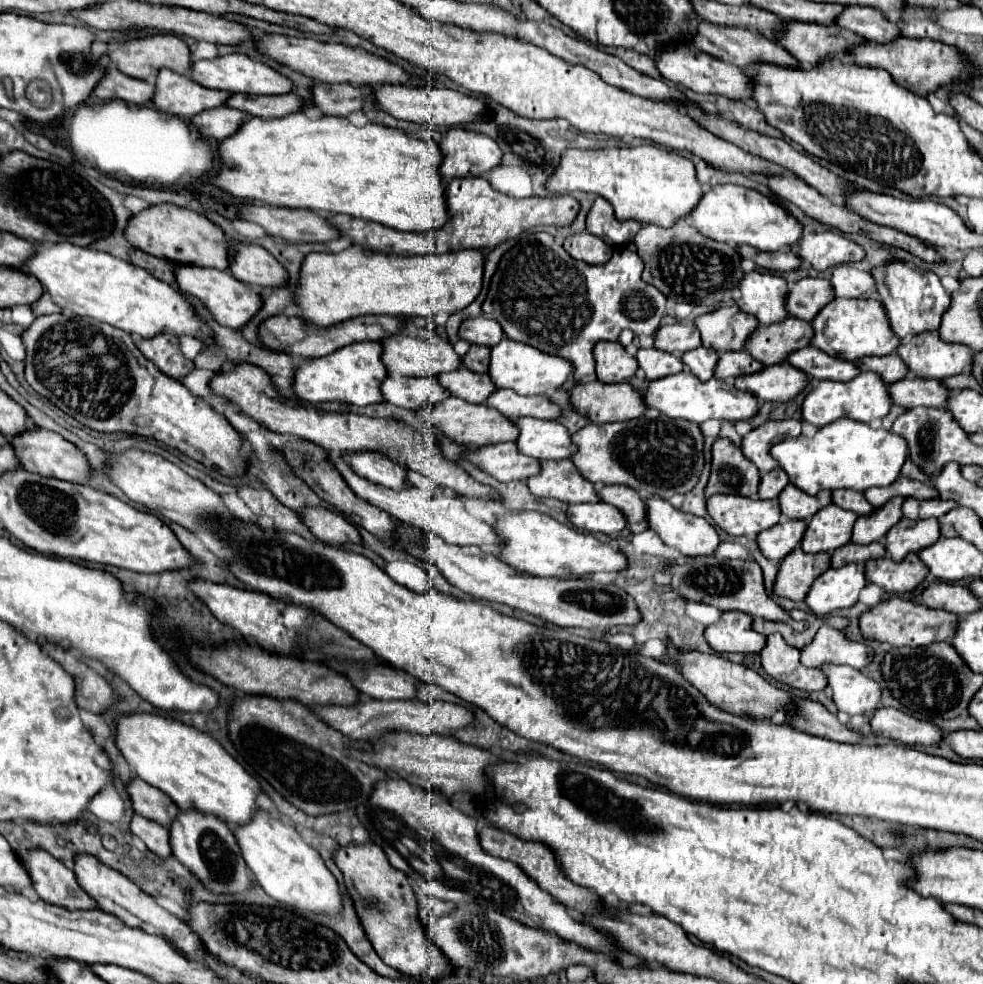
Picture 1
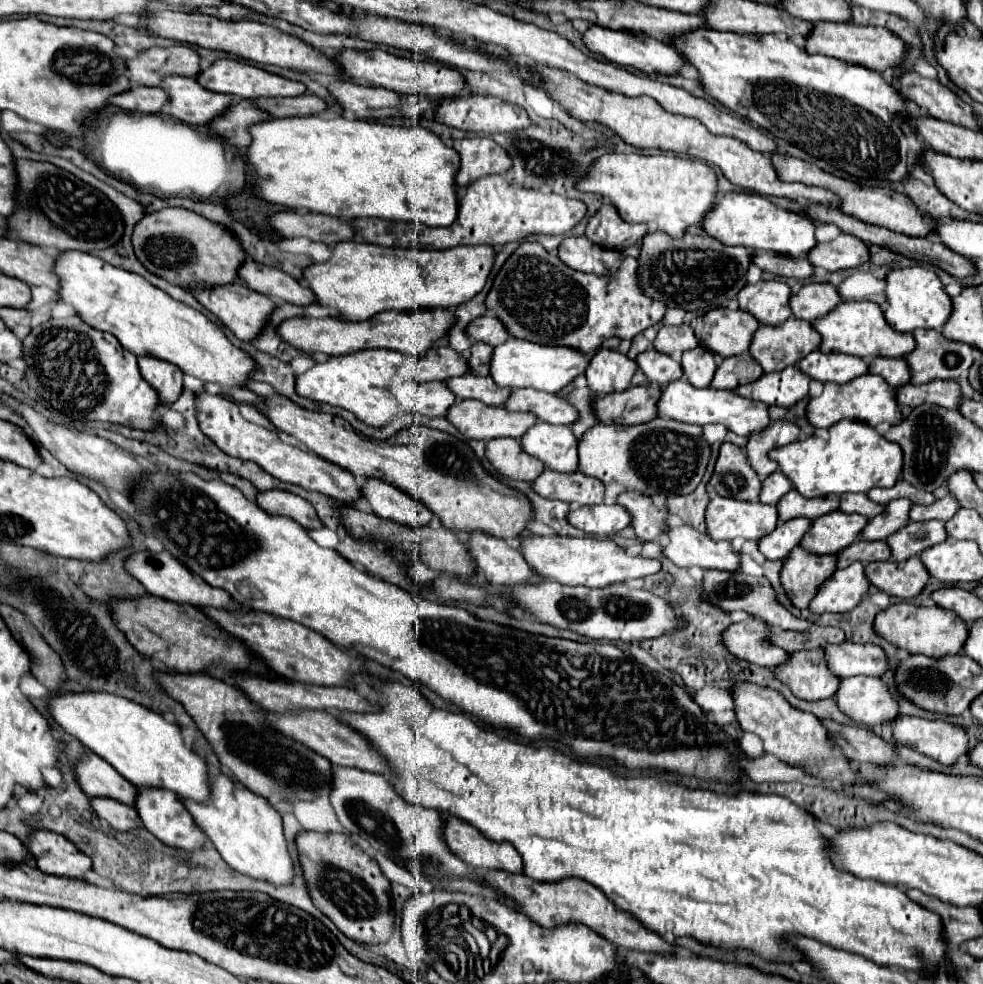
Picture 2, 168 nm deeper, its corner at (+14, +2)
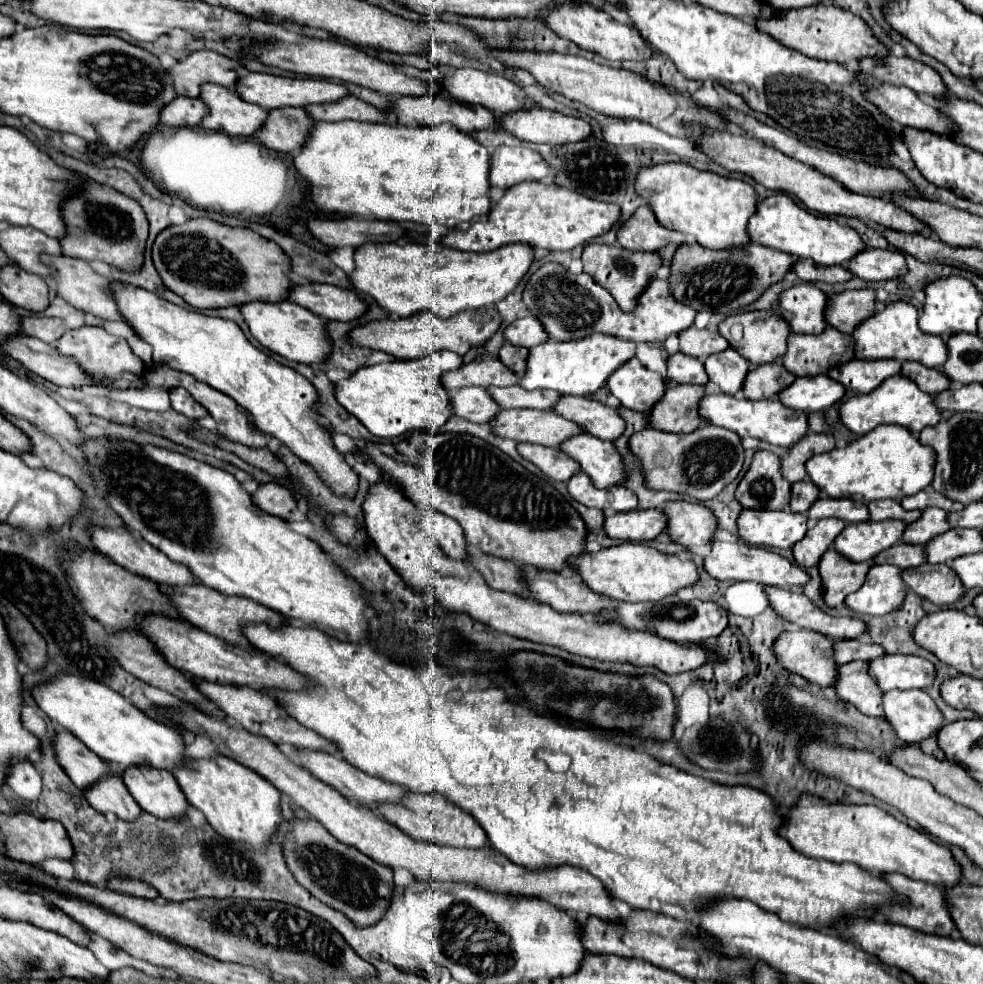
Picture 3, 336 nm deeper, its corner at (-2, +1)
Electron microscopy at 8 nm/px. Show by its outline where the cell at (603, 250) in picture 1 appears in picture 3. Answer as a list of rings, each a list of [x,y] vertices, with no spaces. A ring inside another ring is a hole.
[[[592,242],[584,246],[582,264],[584,264],[584,272],[590,274],[598,284],[602,284],[614,296],[618,306],[628,312],[636,306],[638,296],[646,288],[646,284],[656,276],[656,270],[660,266],[660,256],[656,252],[630,252],[620,246]]]

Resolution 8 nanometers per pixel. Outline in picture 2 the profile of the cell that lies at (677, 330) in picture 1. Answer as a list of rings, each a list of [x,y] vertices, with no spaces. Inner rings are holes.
[[[662,325],[656,339],[654,339],[654,349],[666,355],[680,355],[688,349],[696,349],[700,343],[694,335],[692,325],[680,325],[680,327],[672,327],[672,325]]]

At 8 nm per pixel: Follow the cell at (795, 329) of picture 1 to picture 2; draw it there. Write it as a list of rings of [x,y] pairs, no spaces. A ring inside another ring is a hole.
[[[788,319],[780,327],[762,325],[752,341],[750,355],[764,367],[766,373],[782,371],[788,365],[796,365],[808,353],[818,351],[820,333],[812,327],[812,323],[802,319]],[[784,351],[784,359],[776,361],[774,353]]]

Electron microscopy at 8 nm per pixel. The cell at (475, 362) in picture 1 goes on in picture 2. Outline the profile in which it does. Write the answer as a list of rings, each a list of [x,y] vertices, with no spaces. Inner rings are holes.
[[[474,343],[472,345],[472,357],[468,359],[472,373],[480,375],[480,377],[488,377],[490,375],[490,357],[492,357],[494,347],[484,345],[484,343]]]

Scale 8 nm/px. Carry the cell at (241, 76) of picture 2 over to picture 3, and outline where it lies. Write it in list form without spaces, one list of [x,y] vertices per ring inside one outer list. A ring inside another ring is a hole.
[[[248,72],[238,78],[236,92],[242,100],[262,106],[264,110],[272,108],[284,108],[284,106],[308,106],[308,104],[324,104],[340,100],[348,94],[348,90],[342,84],[336,84],[332,80],[316,80],[316,78],[284,78],[284,76],[272,76],[262,72]]]

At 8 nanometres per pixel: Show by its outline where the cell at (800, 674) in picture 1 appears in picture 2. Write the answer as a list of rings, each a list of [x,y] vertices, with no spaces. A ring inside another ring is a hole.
[[[798,651],[792,655],[792,663],[776,667],[774,673],[796,697],[806,701],[830,699],[840,687],[840,677],[828,669],[824,651]]]

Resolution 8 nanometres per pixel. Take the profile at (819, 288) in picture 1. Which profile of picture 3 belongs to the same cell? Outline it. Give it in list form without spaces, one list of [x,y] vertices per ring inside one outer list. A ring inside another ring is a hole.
[[[844,290],[828,298],[824,316],[826,324],[834,326],[836,330],[850,334],[858,322],[874,314],[876,296],[874,290]]]

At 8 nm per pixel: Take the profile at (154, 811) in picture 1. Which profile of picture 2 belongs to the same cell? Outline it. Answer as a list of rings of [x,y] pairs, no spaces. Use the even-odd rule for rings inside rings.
[[[84,751],[82,759],[74,765],[74,775],[88,797],[110,797],[134,805],[134,785],[124,783],[124,779],[120,779],[120,775],[116,775],[116,771],[112,771],[112,767],[92,751]]]

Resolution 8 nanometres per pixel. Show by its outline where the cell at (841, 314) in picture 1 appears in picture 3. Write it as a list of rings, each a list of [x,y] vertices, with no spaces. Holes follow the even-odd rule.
[[[888,302],[882,310],[878,310],[868,320],[862,320],[854,332],[854,358],[860,360],[878,360],[878,358],[894,358],[894,360],[916,360],[928,368],[940,368],[946,362],[946,344],[940,336],[926,334],[918,328],[918,310],[906,302]]]

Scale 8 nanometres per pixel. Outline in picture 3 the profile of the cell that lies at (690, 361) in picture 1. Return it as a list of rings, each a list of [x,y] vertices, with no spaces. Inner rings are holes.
[[[726,348],[720,354],[712,354],[704,362],[706,374],[710,382],[718,384],[722,392],[726,394],[736,394],[742,388],[744,376],[750,370],[750,362],[744,360],[736,350]]]

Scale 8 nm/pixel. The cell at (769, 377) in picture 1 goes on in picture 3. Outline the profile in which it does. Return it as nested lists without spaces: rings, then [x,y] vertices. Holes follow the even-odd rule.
[[[826,374],[796,378],[794,384],[784,388],[784,392],[778,392],[778,400],[784,406],[802,412],[824,410],[834,402],[838,402],[842,396],[844,386]]]

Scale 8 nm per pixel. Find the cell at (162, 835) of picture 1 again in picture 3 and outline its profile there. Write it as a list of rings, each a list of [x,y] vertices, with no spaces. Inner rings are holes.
[[[116,776],[108,780],[100,780],[84,794],[90,806],[102,814],[114,812],[120,820],[128,820],[128,822],[136,820],[142,814],[142,808],[136,804],[124,782],[120,782]]]

